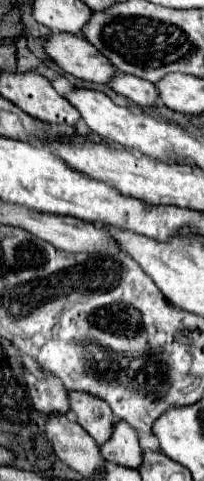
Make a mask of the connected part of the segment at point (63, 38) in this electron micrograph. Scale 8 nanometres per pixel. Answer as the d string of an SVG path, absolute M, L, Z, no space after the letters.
M51 33L45 39L45 53L69 75L93 81L109 83L117 69L105 59L91 43L85 43L81 35Z

